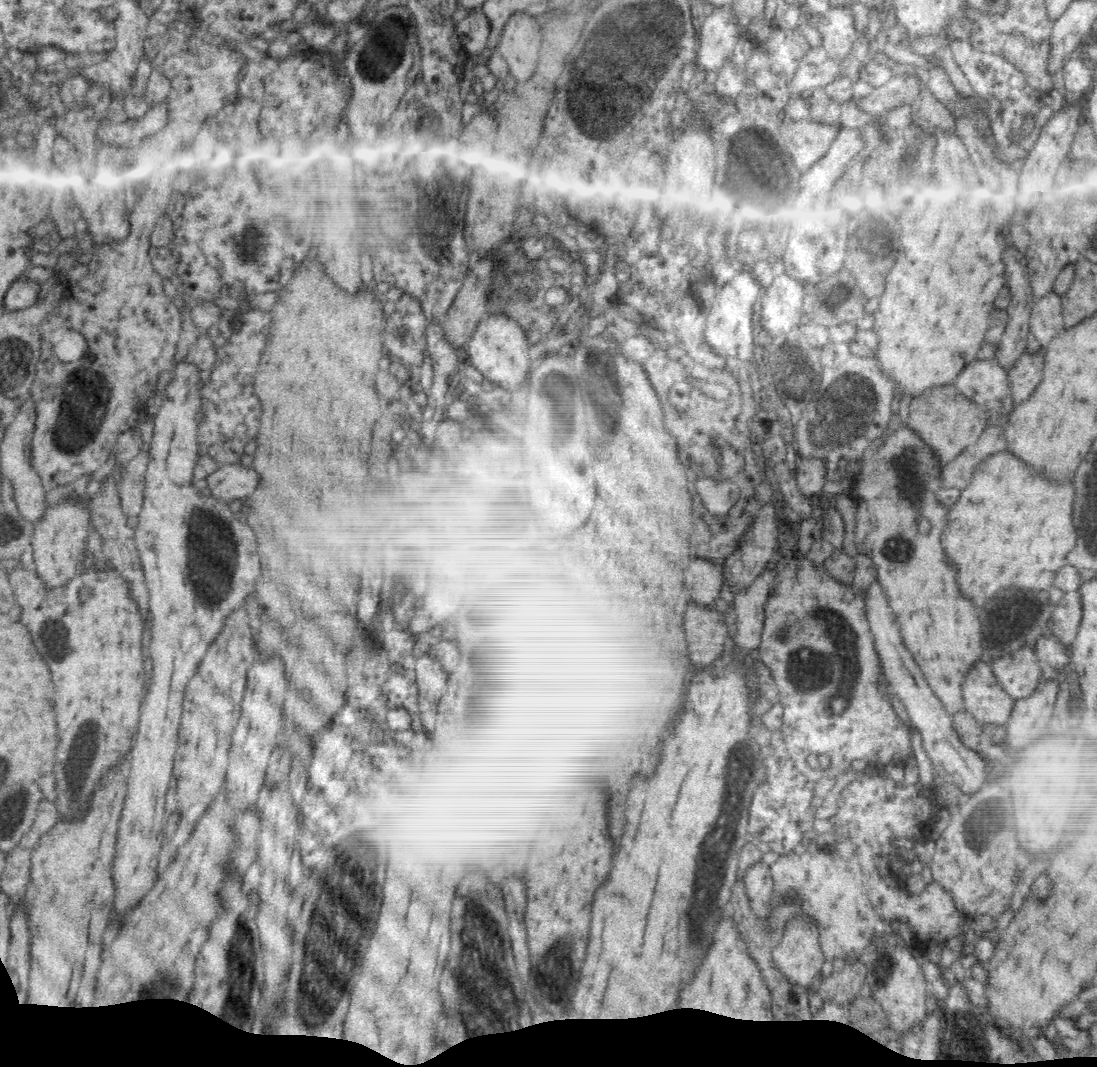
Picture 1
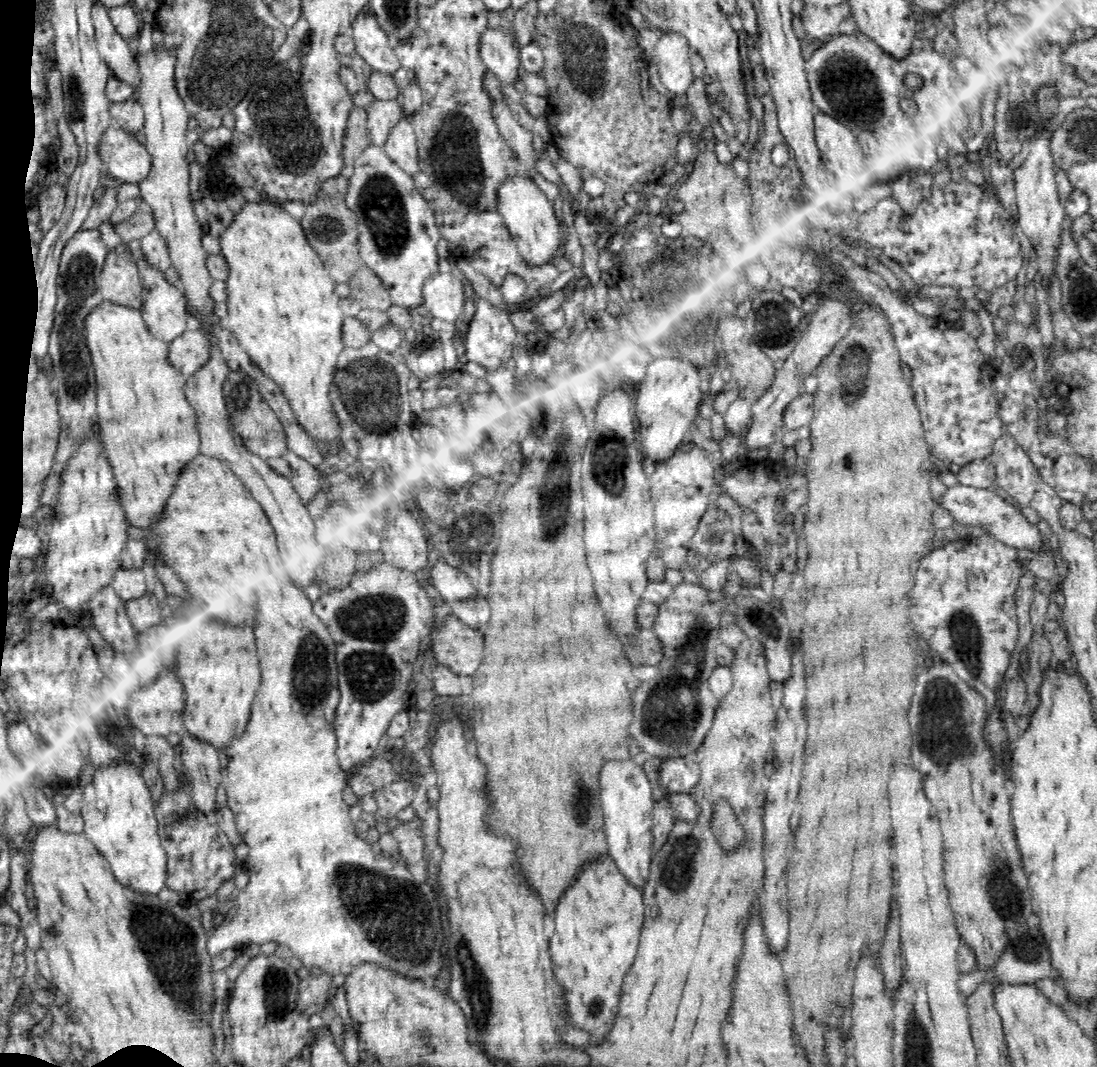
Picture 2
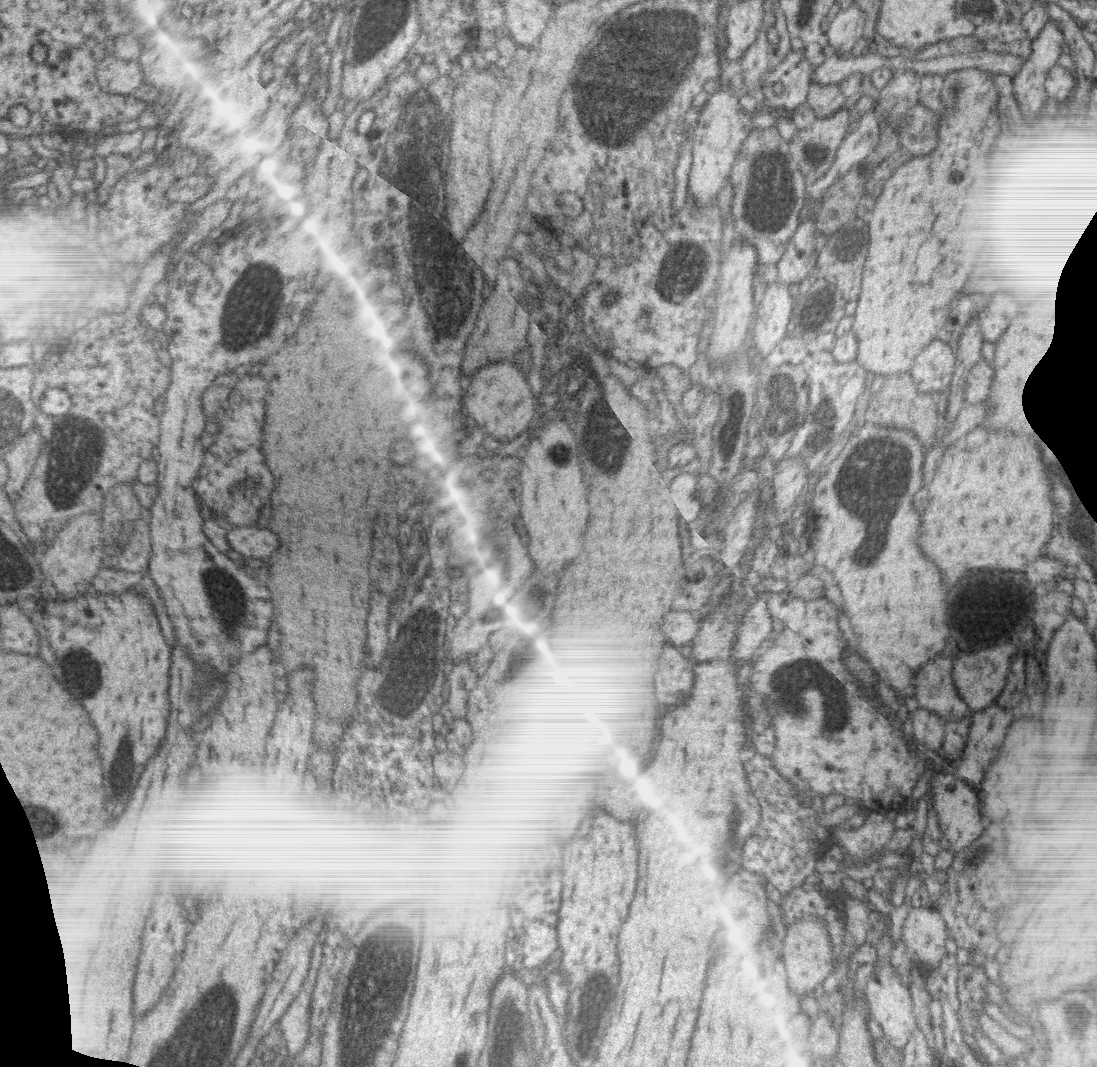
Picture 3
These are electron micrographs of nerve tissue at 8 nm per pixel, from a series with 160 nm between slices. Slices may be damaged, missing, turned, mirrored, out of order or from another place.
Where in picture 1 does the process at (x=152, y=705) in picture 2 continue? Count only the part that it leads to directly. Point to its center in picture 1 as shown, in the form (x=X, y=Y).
(x=983, y=697)

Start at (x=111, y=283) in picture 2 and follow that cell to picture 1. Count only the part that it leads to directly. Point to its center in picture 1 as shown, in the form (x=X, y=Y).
(x=1089, y=292)

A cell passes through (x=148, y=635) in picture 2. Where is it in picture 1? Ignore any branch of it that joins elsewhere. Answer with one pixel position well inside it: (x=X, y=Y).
(x=1018, y=674)

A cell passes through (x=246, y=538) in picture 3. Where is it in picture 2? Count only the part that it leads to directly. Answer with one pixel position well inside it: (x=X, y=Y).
(x=978, y=507)

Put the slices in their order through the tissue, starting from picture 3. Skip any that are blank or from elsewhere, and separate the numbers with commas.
3, 1, 2

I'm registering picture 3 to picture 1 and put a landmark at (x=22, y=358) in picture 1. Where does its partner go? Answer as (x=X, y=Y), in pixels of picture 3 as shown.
(x=14, y=415)

